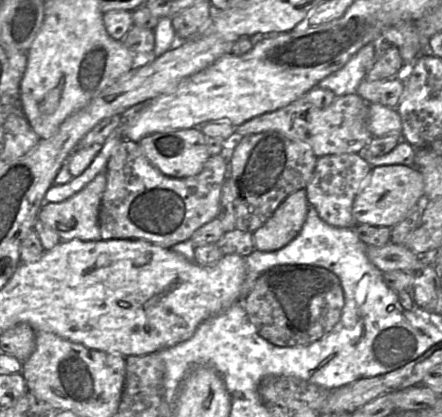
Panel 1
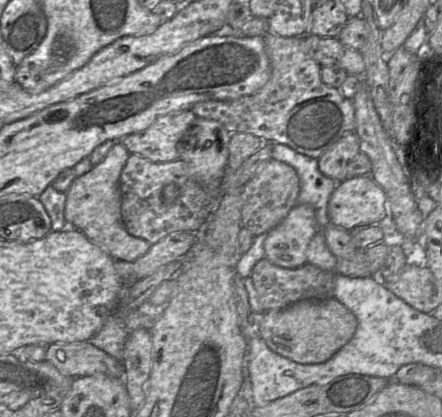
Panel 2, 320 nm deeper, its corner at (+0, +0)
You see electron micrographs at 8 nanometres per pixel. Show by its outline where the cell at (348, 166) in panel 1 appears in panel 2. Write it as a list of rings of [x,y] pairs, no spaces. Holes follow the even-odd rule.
[[[346,133],[318,158],[318,168],[326,177],[341,182],[347,178],[348,164],[359,152],[359,139],[356,133]]]

